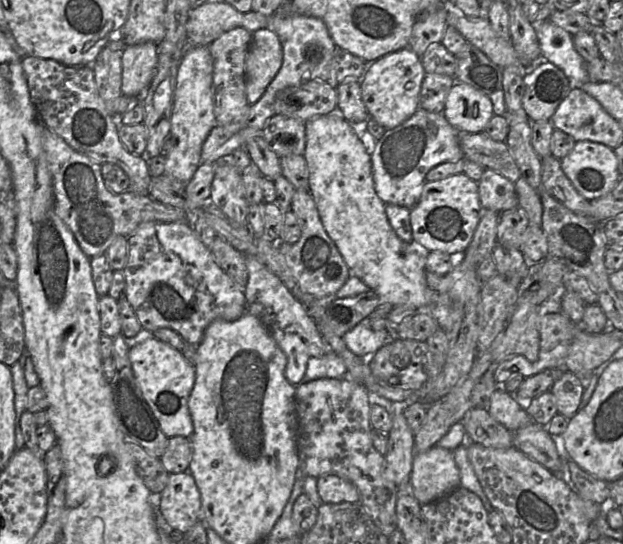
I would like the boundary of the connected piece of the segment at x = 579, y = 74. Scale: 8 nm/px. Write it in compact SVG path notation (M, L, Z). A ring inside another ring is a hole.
M548 19L533 24L543 60L562 69L572 87L589 81L586 60L576 51L573 35Z

